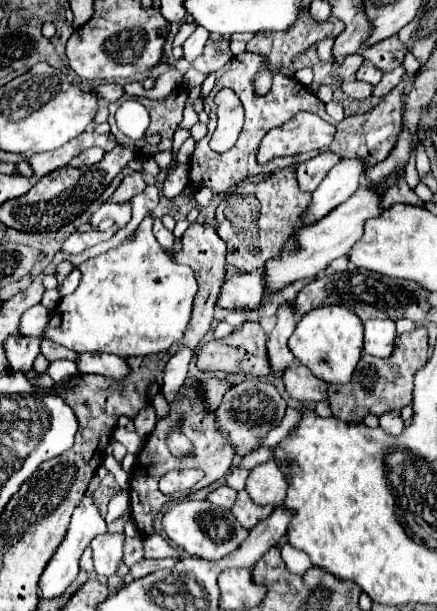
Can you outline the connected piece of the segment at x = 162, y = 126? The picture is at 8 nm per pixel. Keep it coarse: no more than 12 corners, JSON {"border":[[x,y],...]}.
{"border":[[178,87],[166,101],[138,97],[152,119],[146,135],[162,133],[162,151],[182,121],[189,90]]}

